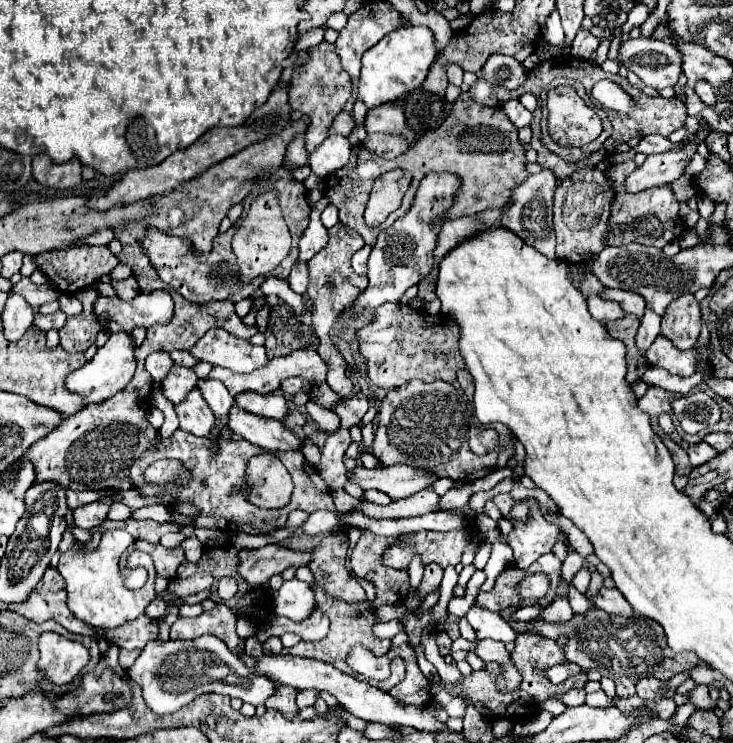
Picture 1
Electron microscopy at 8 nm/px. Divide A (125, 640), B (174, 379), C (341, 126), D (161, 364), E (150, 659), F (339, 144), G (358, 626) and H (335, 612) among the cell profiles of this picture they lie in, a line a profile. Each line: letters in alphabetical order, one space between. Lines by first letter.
A
B
C
D
E
F
G H

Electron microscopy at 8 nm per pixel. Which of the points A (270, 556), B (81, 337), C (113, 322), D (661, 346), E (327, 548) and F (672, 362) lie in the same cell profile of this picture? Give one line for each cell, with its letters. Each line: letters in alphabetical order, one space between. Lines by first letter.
A
B
C
D F
E

